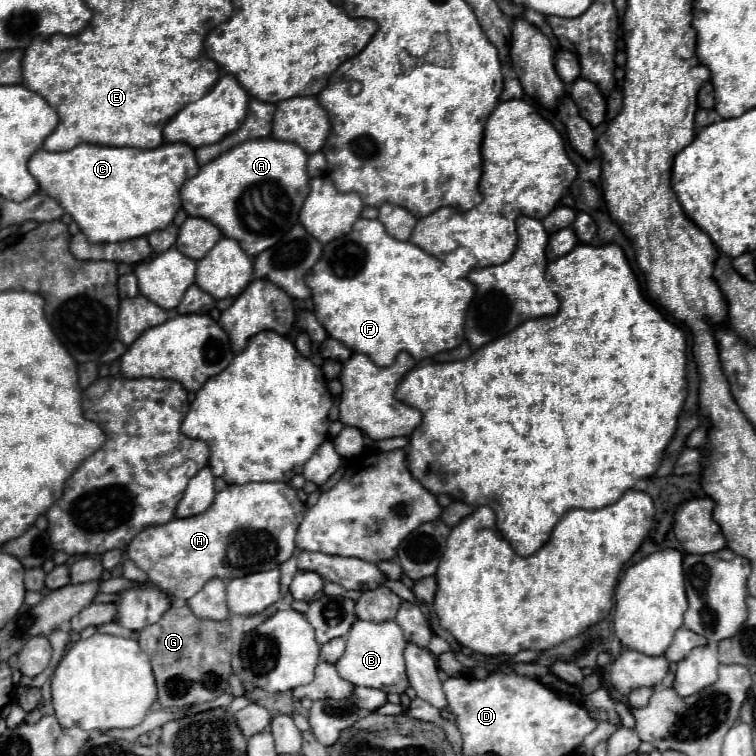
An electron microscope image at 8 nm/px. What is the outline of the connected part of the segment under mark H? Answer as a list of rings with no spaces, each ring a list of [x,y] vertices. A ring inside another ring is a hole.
[[[285,482],[227,486],[211,508],[191,518],[173,518],[161,526],[147,526],[127,546],[129,558],[149,574],[151,584],[175,598],[189,600],[211,578],[239,578],[273,570],[295,552],[295,534],[305,504]]]

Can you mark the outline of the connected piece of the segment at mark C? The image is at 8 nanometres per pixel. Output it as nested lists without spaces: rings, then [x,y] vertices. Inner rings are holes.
[[[183,142],[161,144],[153,150],[79,144],[67,152],[37,150],[29,160],[29,172],[35,176],[41,190],[55,198],[65,208],[65,212],[73,216],[81,232],[91,242],[107,244],[147,236],[155,230],[165,230],[173,222],[177,210],[181,208],[179,190],[183,182],[199,172],[199,164],[195,158],[195,150]]]

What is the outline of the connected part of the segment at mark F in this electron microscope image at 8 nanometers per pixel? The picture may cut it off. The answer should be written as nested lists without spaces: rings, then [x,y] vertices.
[[[359,218],[349,236],[325,244],[321,260],[307,276],[313,290],[315,316],[331,338],[343,342],[353,352],[367,354],[377,366],[391,366],[399,352],[409,352],[415,360],[431,358],[437,352],[451,350],[463,342],[463,324],[467,306],[475,294],[473,284],[451,278],[447,266],[423,252],[411,242],[395,240],[379,220]]]

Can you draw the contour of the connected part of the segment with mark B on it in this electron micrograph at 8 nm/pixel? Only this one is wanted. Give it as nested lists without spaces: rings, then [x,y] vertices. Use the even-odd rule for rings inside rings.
[[[357,620],[347,636],[347,648],[341,660],[335,664],[341,678],[355,686],[367,686],[367,688],[379,688],[385,692],[397,692],[403,694],[409,688],[407,676],[405,676],[405,636],[401,626],[397,622],[365,622]]]

